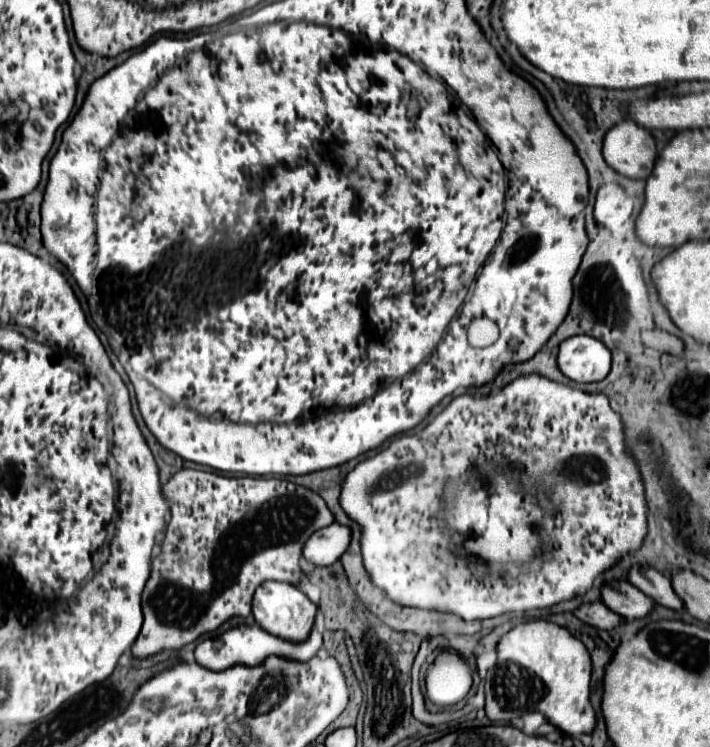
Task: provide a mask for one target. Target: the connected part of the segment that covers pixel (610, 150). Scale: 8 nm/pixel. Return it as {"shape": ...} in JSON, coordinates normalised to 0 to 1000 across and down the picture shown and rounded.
{"shape":[[[880,158],[855,177],[849,209],[872,233],[908,241],[917,233],[925,212],[923,185],[914,174]]]}

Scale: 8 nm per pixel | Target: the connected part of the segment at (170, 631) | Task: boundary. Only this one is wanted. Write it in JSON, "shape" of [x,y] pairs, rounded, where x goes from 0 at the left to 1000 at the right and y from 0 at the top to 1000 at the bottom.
{"shape":[[[261,627],[246,632],[227,656],[238,672],[241,696],[235,701],[227,739],[213,752],[213,771],[199,801],[204,830],[185,865],[187,881],[193,884],[204,884],[230,870],[255,870],[328,825],[348,827],[354,822],[359,790],[376,776],[418,784],[427,768],[421,750],[427,744],[430,723],[444,710],[472,699],[472,691],[446,659],[390,640],[323,640]]]}

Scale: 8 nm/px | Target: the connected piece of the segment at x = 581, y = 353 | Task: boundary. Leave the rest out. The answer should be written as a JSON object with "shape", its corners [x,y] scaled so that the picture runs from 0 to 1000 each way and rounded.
{"shape":[[[804,450],[790,458],[785,487],[801,509],[844,511],[858,501],[861,471],[841,452]]]}

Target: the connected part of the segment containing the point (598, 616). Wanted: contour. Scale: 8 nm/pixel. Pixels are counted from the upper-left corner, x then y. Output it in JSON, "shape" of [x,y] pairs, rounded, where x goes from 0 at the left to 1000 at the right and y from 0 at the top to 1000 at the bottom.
{"shape":[[[846,806],[818,809],[818,811],[810,817],[810,825],[813,825],[815,830],[821,830],[824,835],[832,835],[832,838],[838,838],[838,841],[852,841],[852,843],[866,841],[866,838],[875,833],[875,827],[872,827],[866,819],[861,819],[861,817],[858,817],[852,809],[846,809]]]}

